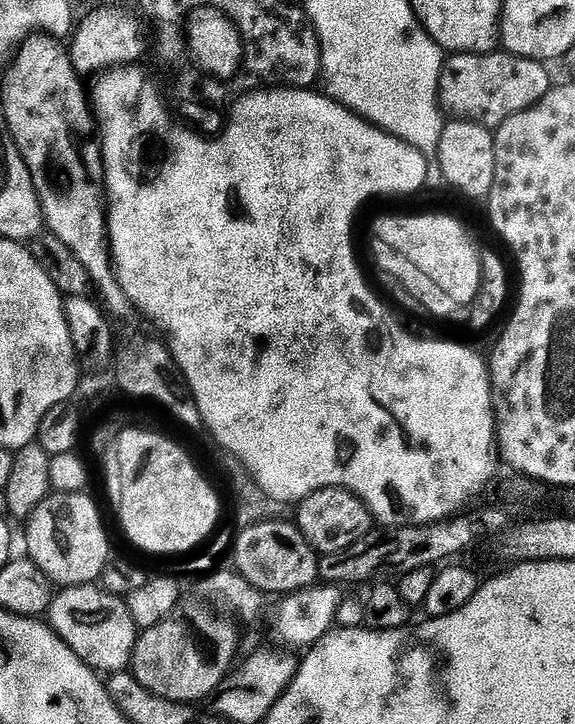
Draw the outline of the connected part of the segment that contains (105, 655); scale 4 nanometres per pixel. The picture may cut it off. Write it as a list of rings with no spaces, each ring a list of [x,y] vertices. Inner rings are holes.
[[[100,592],[94,593],[81,604],[68,596],[57,595],[50,609],[50,627],[60,639],[71,644],[72,649],[84,659],[89,668],[100,674],[122,672],[132,663],[138,629],[129,616],[128,605],[123,599]],[[76,628],[81,628],[81,640],[76,640]]]

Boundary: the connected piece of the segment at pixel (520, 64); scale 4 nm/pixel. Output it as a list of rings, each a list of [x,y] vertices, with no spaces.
[[[503,50],[449,55],[440,71],[440,107],[453,117],[469,118],[495,130],[506,118],[537,104],[553,87],[554,80],[544,73],[544,68],[543,63],[521,60]]]

